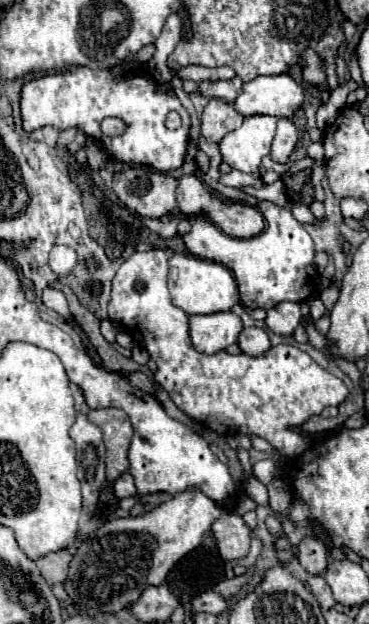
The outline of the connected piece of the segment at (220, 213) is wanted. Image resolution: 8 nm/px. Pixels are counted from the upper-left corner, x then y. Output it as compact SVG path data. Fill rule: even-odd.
M183 175L179 179L179 185L177 185L177 205L179 205L179 209L181 209L183 215L207 215L217 227L221 227L231 237L249 239L253 235L259 235L263 231L263 227L265 227L263 215L261 215L261 211L257 207L243 205L243 203L221 201L211 191L207 191L207 187L203 185L203 181L197 179L195 175Z

